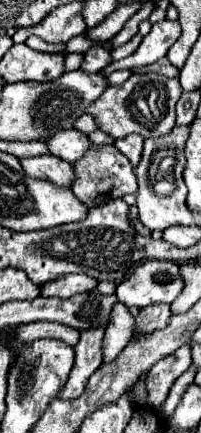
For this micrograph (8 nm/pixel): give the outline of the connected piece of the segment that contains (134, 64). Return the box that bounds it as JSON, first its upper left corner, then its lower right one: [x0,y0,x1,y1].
[102,20,180,76]

